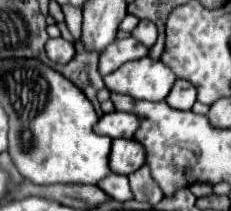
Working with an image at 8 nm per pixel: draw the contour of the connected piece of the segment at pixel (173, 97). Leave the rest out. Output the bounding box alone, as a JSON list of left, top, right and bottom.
[166,79,196,109]

